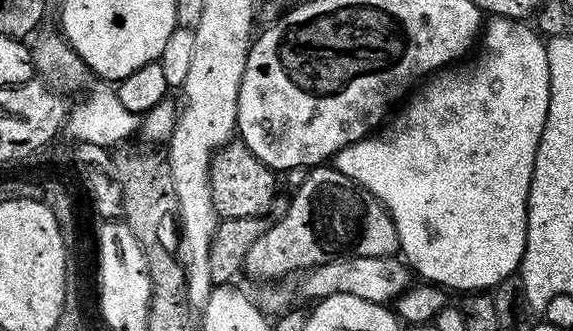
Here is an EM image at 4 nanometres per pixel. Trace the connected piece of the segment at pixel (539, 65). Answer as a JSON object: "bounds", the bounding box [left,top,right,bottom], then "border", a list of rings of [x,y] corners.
{"bounds":[334,16,550,294],"border":[[[492,16],[489,21],[489,24],[487,21],[483,25],[482,35],[478,40],[478,51],[471,59],[464,62],[469,62],[469,64],[461,63],[459,66],[441,68],[439,72],[429,75],[411,93],[407,103],[391,117],[392,125],[390,125],[390,120],[387,126],[381,127],[375,134],[369,134],[356,144],[346,146],[334,157],[334,166],[339,172],[346,174],[346,178],[350,178],[355,184],[361,184],[364,191],[374,194],[374,198],[378,198],[378,202],[384,204],[384,209],[388,211],[398,230],[400,252],[409,269],[415,275],[417,272],[420,275],[417,277],[421,281],[438,284],[445,290],[457,288],[460,294],[492,290],[496,284],[513,275],[520,267],[520,260],[524,256],[526,246],[528,191],[534,174],[534,158],[538,154],[538,146],[542,138],[542,130],[546,126],[550,106],[550,62],[548,61],[548,46],[542,39],[541,33],[535,27],[527,28],[524,22],[512,20],[508,16]]]}

